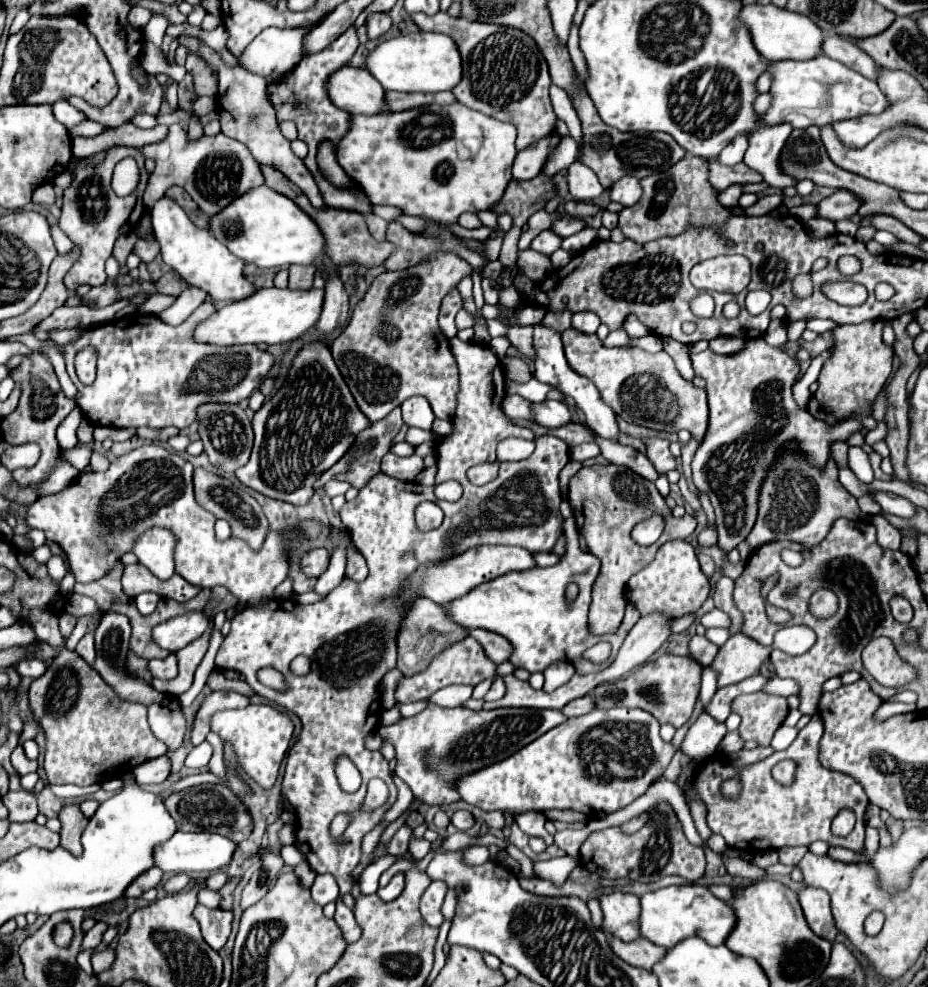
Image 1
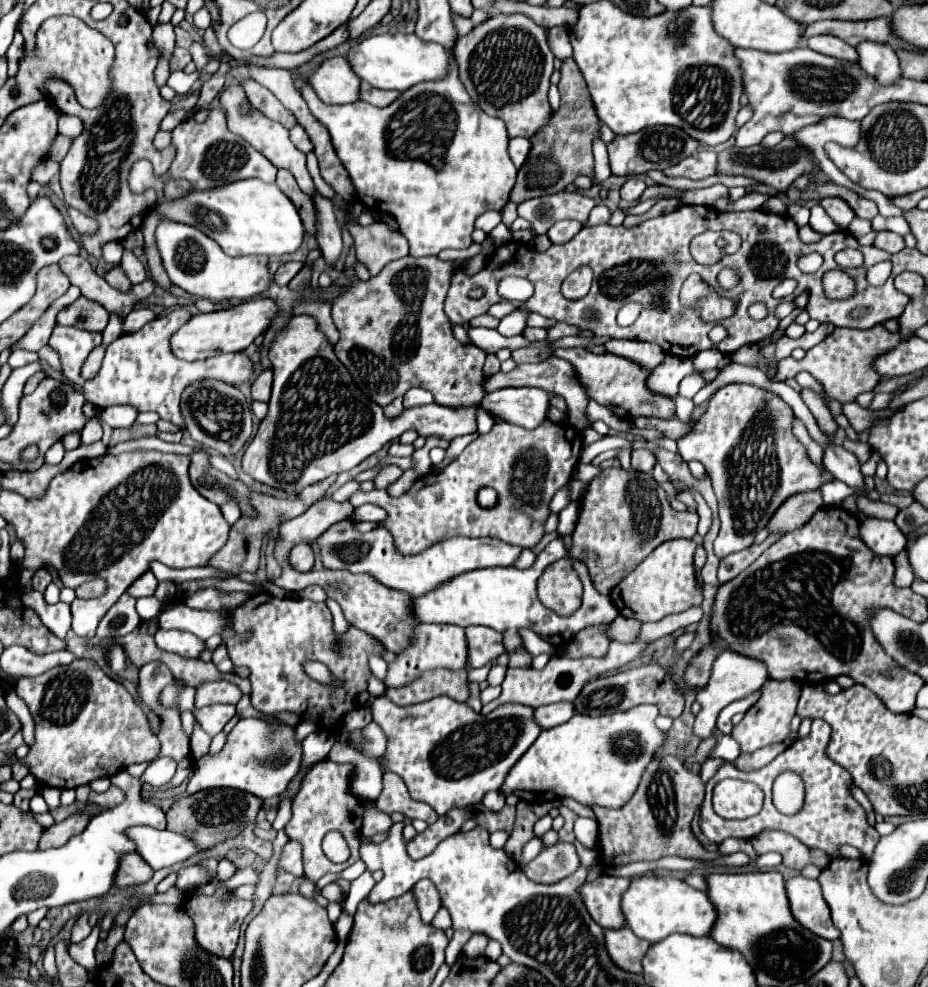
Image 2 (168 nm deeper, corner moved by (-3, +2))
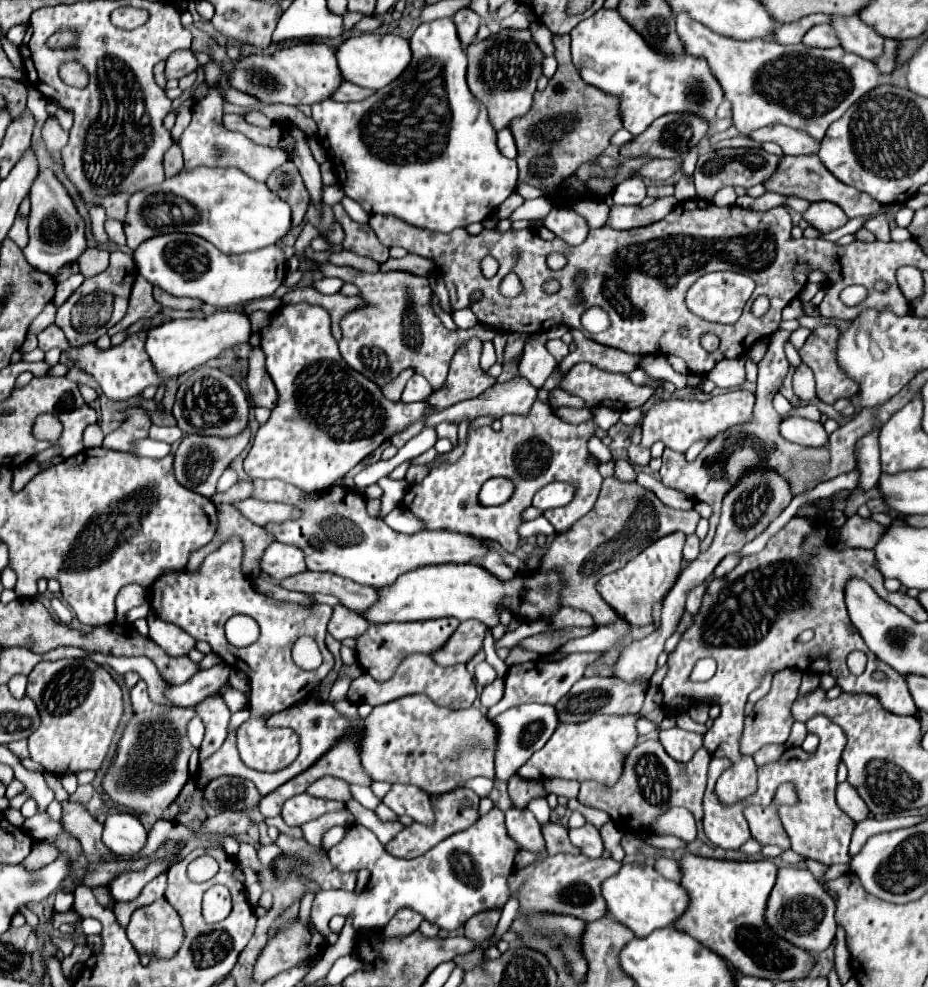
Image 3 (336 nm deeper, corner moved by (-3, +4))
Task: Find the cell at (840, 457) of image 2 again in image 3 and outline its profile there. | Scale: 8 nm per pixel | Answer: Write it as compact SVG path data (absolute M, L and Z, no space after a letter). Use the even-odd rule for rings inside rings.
M803 417L785 419L781 423L781 435L803 447L825 447L829 443L829 433L825 431L825 427L819 421Z

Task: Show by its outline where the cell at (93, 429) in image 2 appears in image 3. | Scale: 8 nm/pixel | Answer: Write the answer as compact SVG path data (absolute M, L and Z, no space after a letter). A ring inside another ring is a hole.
M95 423L95 425L89 425L85 429L85 435L83 435L83 441L85 441L85 447L99 447L103 443L103 433L101 433L101 427Z

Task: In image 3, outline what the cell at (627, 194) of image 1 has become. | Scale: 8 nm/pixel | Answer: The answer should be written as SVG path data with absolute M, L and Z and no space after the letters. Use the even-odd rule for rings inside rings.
M633 175L629 179L625 179L623 183L619 183L613 191L613 201L617 205L639 205L645 197L645 183L641 177Z

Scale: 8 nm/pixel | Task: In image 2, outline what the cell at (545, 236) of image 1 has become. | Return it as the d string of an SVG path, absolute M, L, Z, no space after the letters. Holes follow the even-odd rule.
M557 221L557 223L547 231L547 235L549 235L551 243L561 245L561 243L571 241L581 229L583 229L583 225L581 225L579 221Z

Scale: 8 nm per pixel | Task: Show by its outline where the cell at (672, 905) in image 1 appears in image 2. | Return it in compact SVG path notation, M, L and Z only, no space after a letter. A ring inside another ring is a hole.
M651 875L631 879L627 891L621 897L621 911L627 927L639 939L645 939L649 943L661 941L673 933L705 937L709 935L713 921L717 919L717 911L711 905L705 891L697 891L671 875Z

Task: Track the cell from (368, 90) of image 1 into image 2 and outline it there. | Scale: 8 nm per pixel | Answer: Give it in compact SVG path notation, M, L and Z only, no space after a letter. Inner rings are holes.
M331 57L311 73L309 85L323 103L343 105L359 99L361 81L357 81L357 75L349 69L345 57Z

